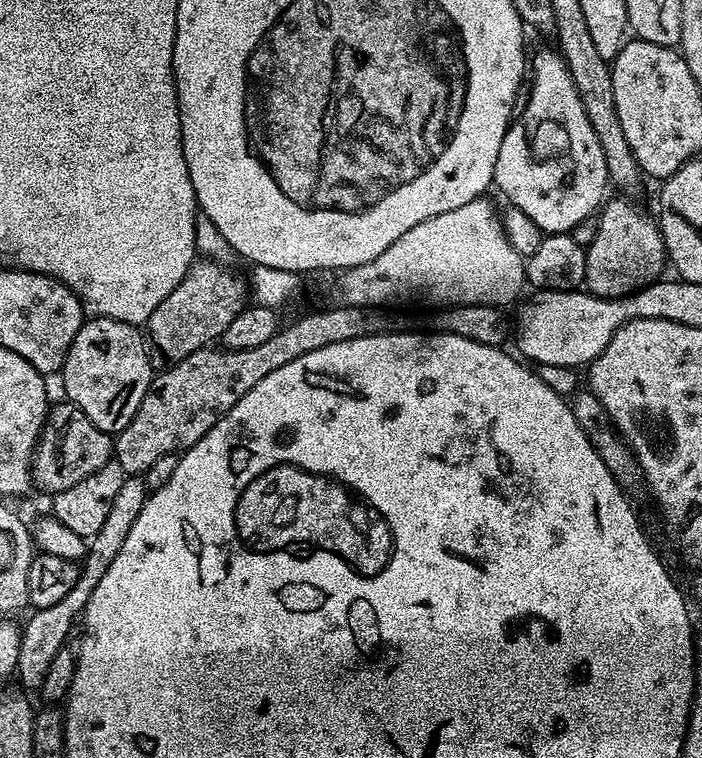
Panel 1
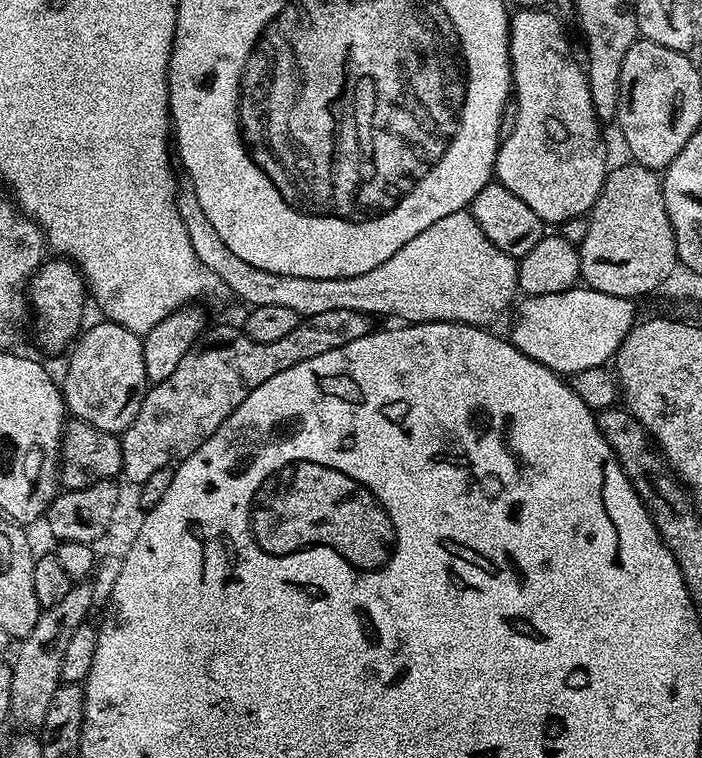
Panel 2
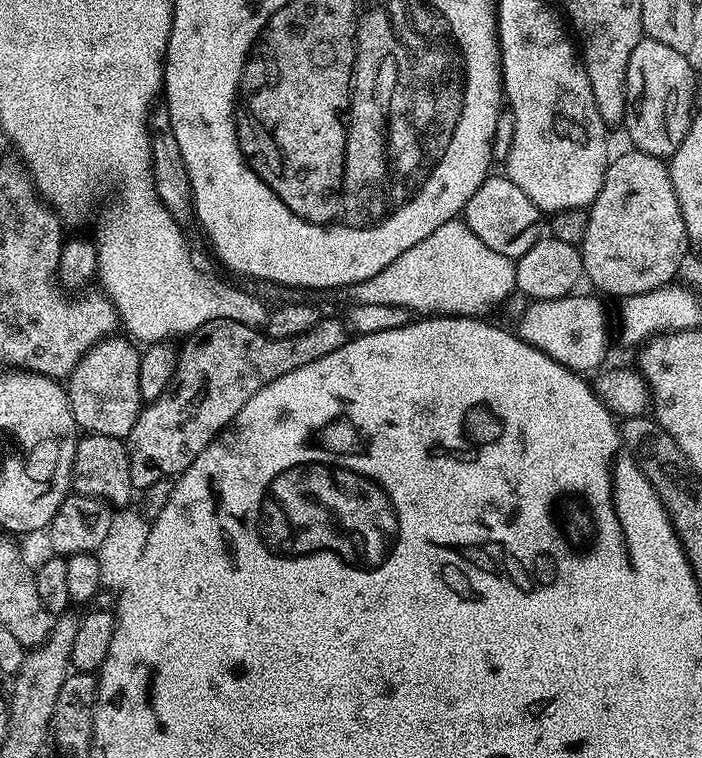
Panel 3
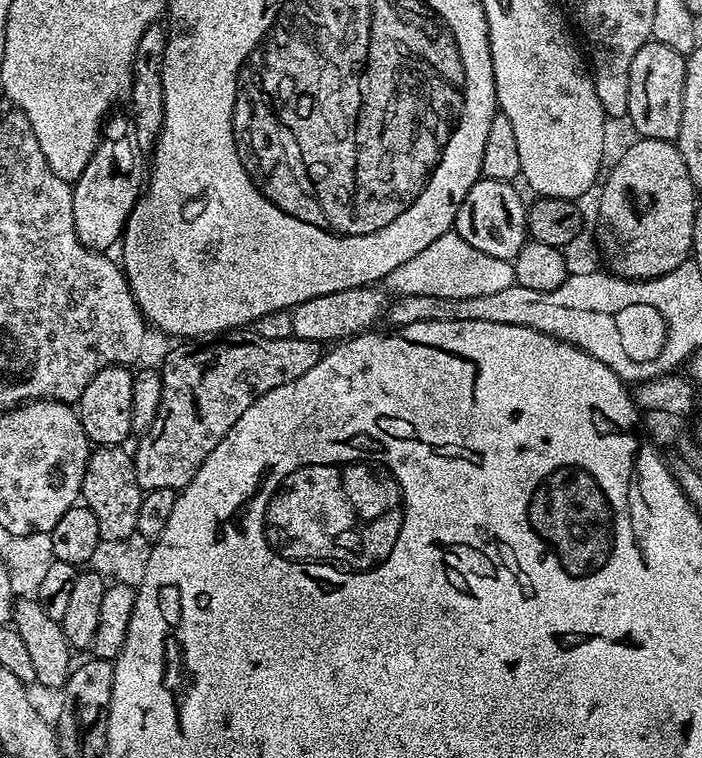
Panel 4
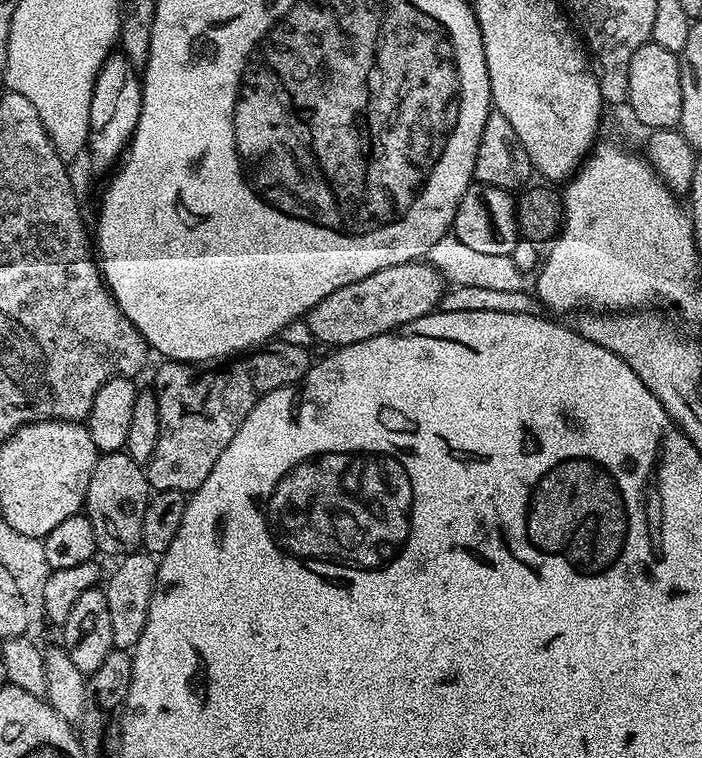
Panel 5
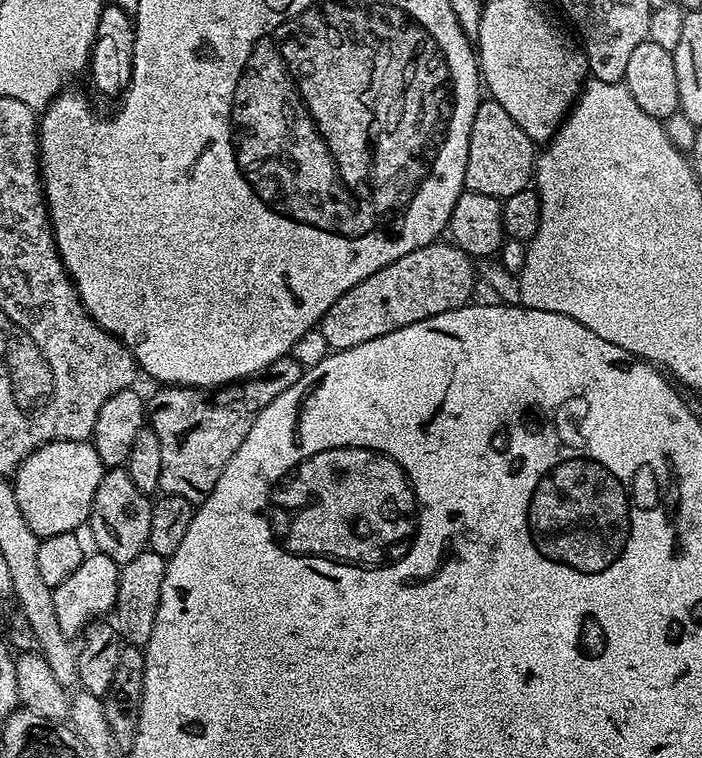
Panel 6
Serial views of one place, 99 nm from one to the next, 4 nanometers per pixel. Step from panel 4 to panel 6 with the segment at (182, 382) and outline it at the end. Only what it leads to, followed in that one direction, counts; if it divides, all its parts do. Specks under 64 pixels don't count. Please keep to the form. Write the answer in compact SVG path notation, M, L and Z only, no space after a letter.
M283 356L278 362L279 368L277 376L249 378L243 381L242 386L160 386L155 389L157 392L146 404L146 420L154 434L158 434L158 442L162 446L161 493L180 495L193 506L199 506L206 499L210 490L214 490L214 482L218 482L226 462L234 458L238 446L242 446L246 434L250 434L250 426L254 426L258 414L266 410L278 394L290 390L290 386L298 382L302 369L293 356Z

